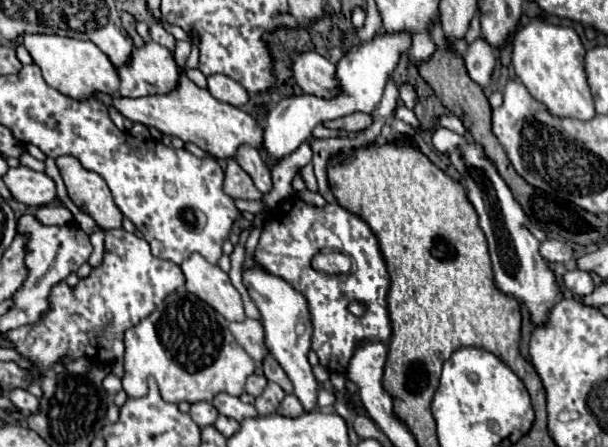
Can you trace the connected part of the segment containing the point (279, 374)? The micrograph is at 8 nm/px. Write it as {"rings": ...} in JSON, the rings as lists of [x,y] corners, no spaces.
{"rings":[[[267,354],[267,356],[263,358],[261,366],[263,366],[263,372],[265,372],[265,378],[267,378],[267,380],[277,382],[277,384],[285,390],[285,394],[291,394],[291,392],[293,392],[293,384],[291,384],[291,380],[287,378],[285,370],[279,366],[279,362],[277,362],[271,354]]]}

